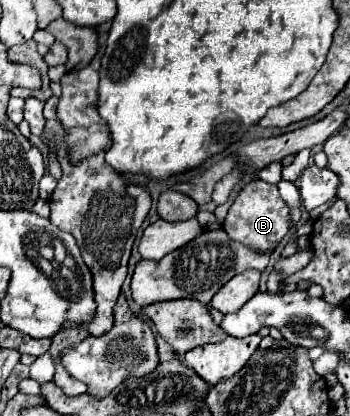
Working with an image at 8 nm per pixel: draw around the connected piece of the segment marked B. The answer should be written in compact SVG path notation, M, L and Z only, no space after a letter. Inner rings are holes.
M250 180L234 198L224 222L224 230L232 240L242 242L248 248L270 252L282 242L284 236L290 234L290 206L282 200L276 184L268 184L264 180Z

